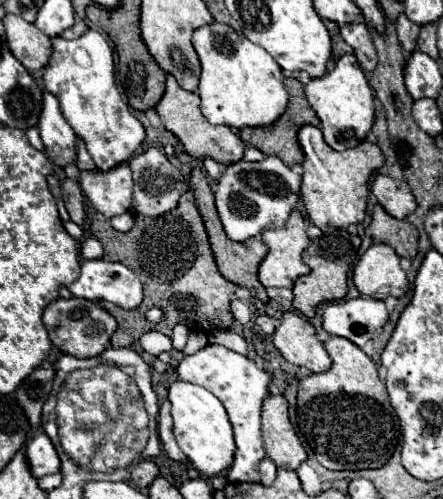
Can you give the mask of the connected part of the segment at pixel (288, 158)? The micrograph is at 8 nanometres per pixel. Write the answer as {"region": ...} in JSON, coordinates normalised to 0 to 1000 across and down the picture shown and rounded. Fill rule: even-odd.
{"region":[[[646,156],[646,160],[641,160],[641,172],[646,172],[646,180],[650,180],[650,188],[655,188],[655,204],[650,204],[646,224],[641,224],[641,228],[623,240],[623,248],[614,248],[614,253],[551,257],[551,261],[546,261],[546,277],[551,277],[564,293],[591,301],[600,313],[628,313],[628,317],[637,317],[650,333],[664,333],[664,329],[682,329],[682,321],[686,321],[686,305],[682,305],[682,297],[677,297],[677,289],[673,289],[673,277],[668,277],[673,261],[677,261],[686,248],[722,248],[722,240],[713,236],[713,224],[695,212],[695,200],[691,200],[691,192],[686,192],[686,172],[682,172],[677,160],[668,160],[668,156]]]}

